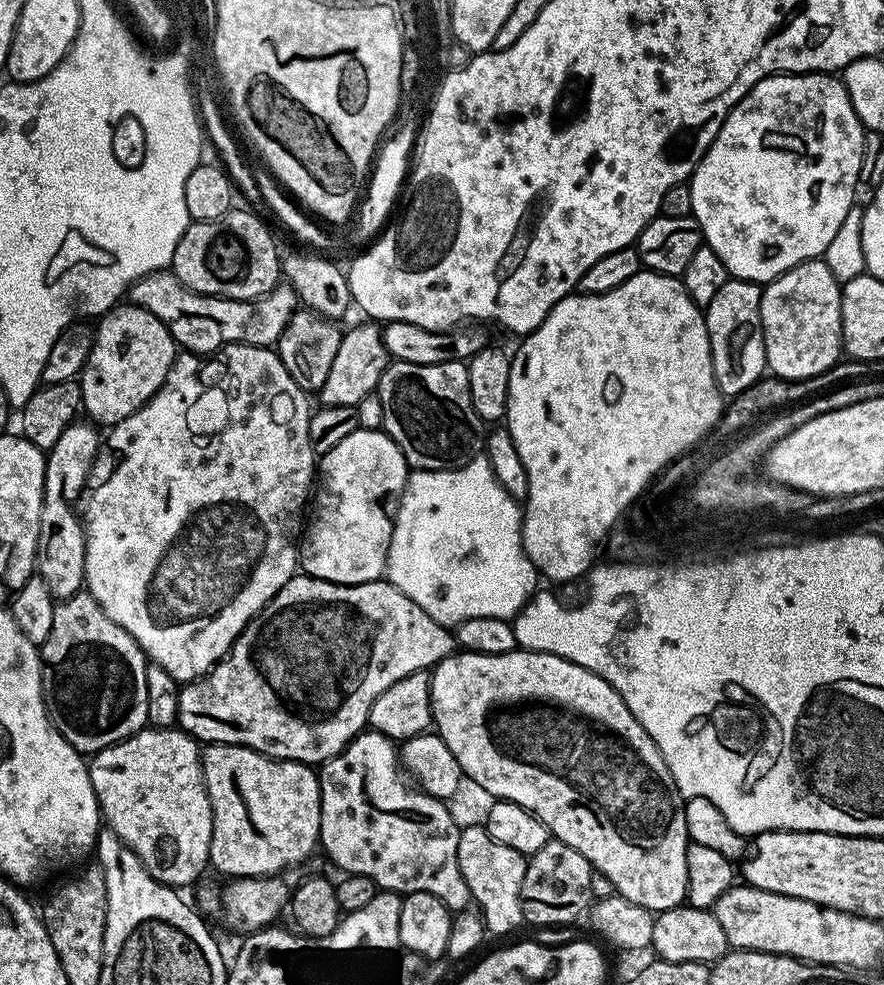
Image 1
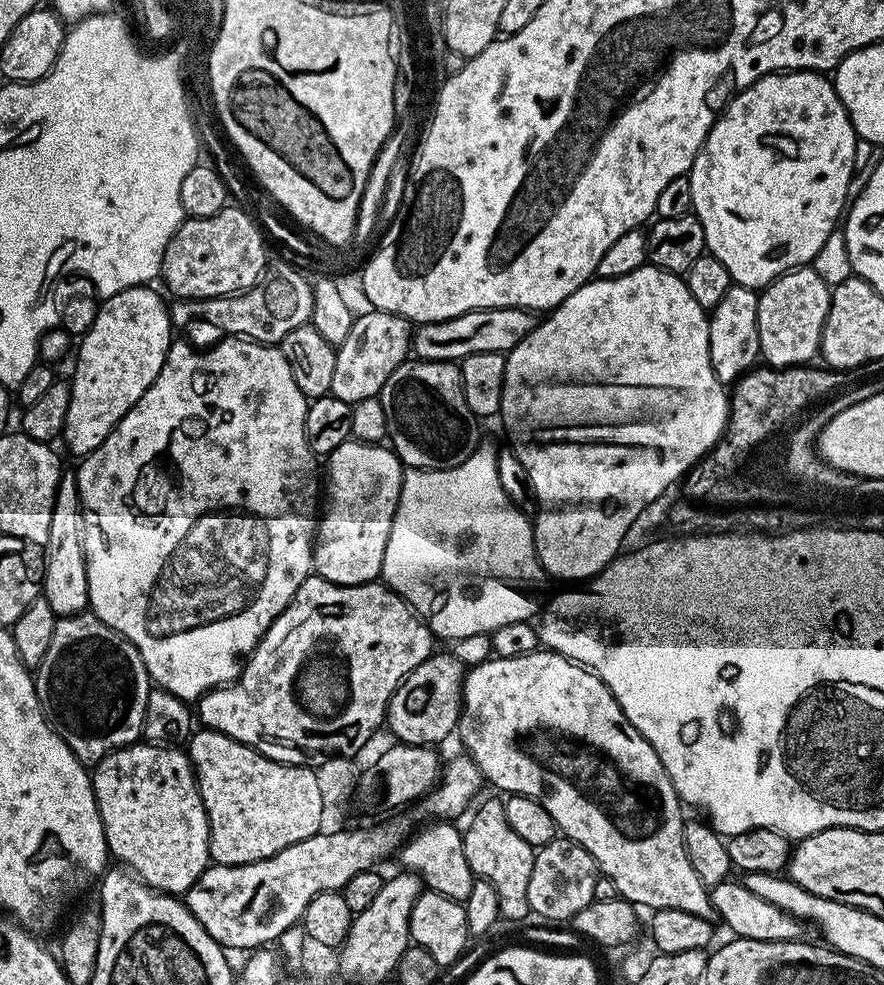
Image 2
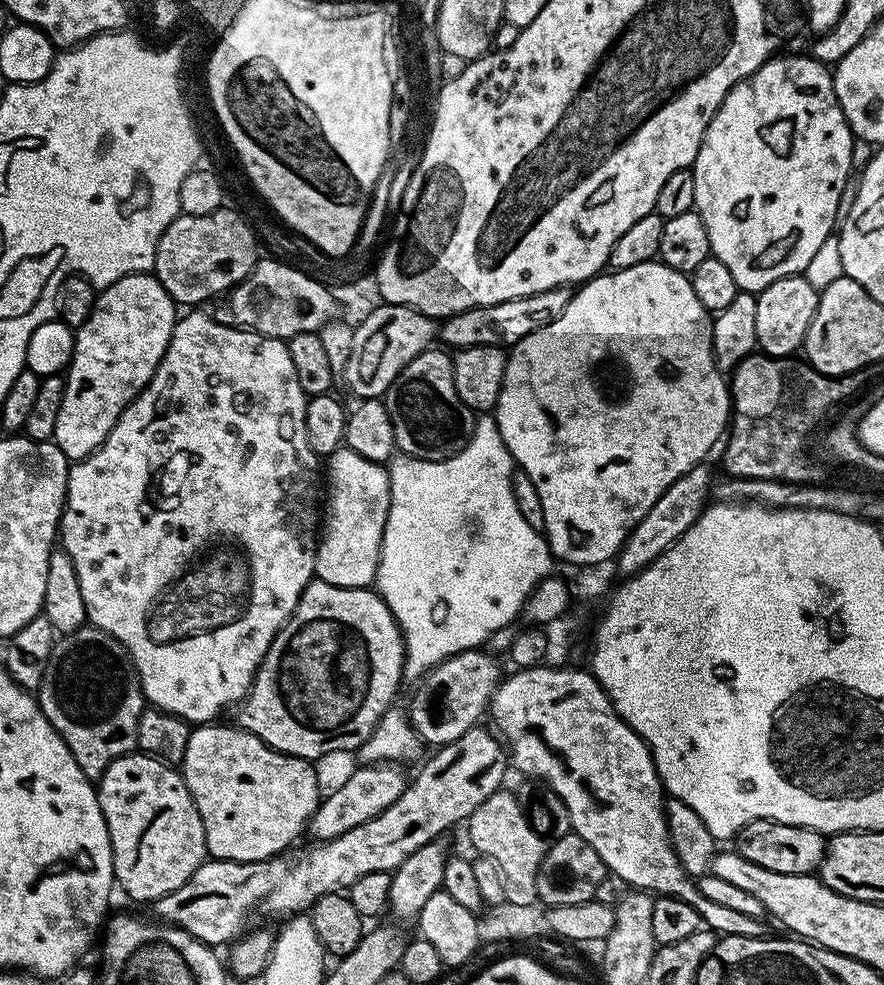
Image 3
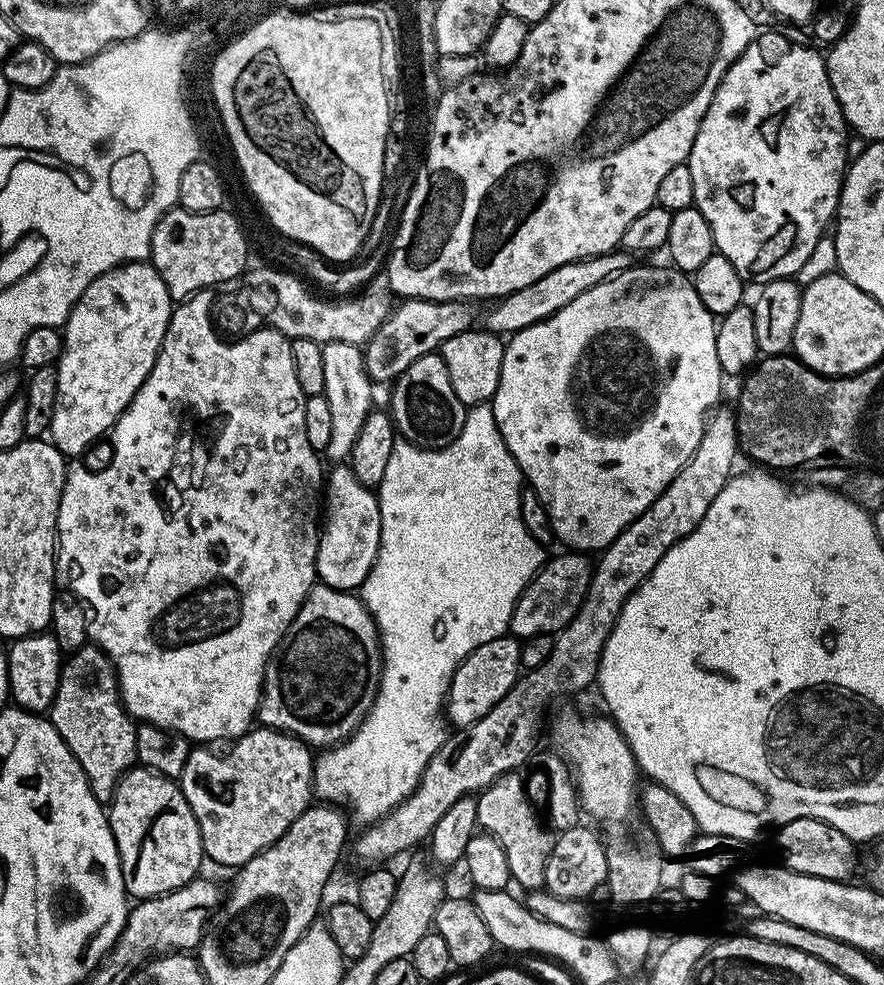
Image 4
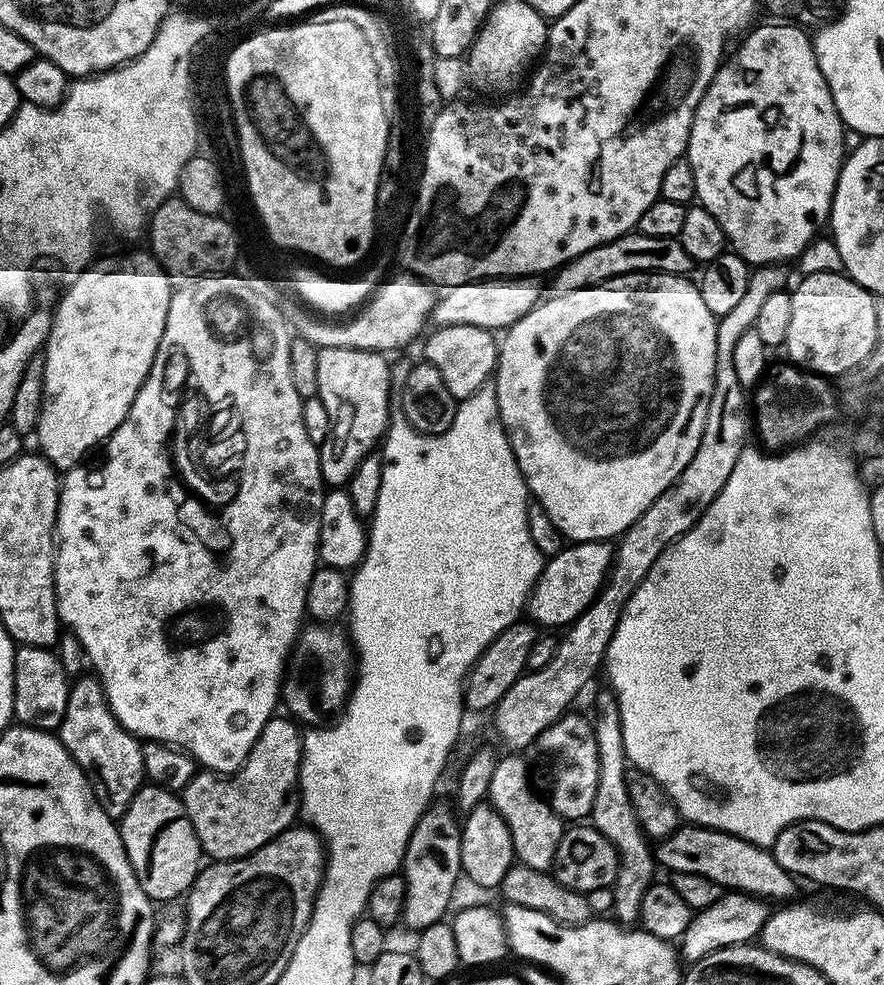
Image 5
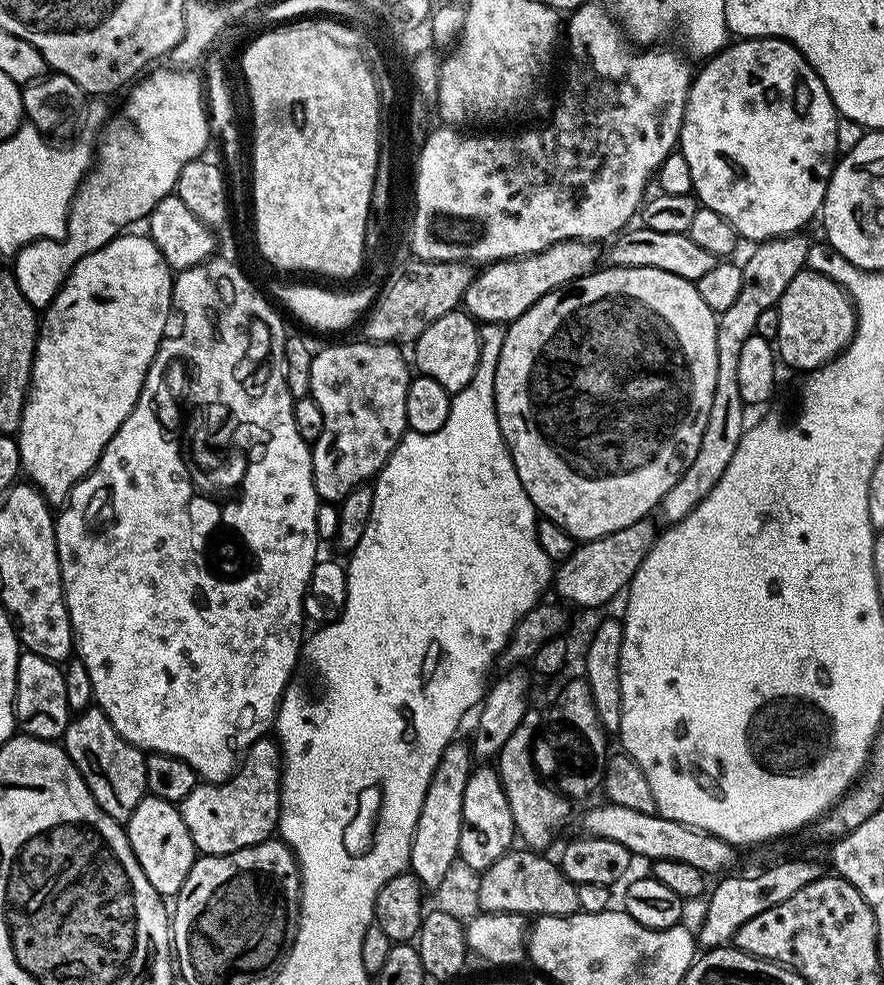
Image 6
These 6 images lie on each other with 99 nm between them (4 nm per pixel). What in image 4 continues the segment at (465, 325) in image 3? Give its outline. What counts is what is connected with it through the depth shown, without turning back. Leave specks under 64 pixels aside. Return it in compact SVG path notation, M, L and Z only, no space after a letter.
M613 250L601 256L587 256L586 259L578 262L566 262L566 266L558 266L558 270L550 270L550 274L542 274L538 282L530 286L522 286L522 290L514 290L509 296L497 299L493 303L496 305L485 316L483 313L483 331L511 334L526 330L526 326L534 326L558 314L558 310L562 310L562 306L570 306L570 302L574 302L578 294L586 294L586 290L598 286L603 280L608 280L619 272L624 272L633 267L633 264L633 253L623 250Z

